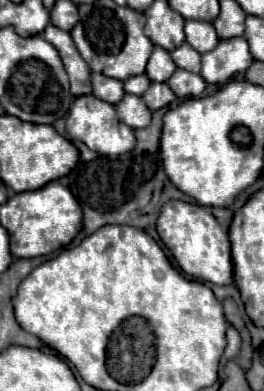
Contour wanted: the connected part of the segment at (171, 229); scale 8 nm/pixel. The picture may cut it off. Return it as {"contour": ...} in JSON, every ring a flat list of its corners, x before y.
{"contour":[[171,199,163,205,157,219,157,233,163,243,169,247,179,267,197,279,215,283,215,285,231,285,233,283,233,263,231,263,231,245,229,235,217,223,217,219,201,205,185,203]]}

